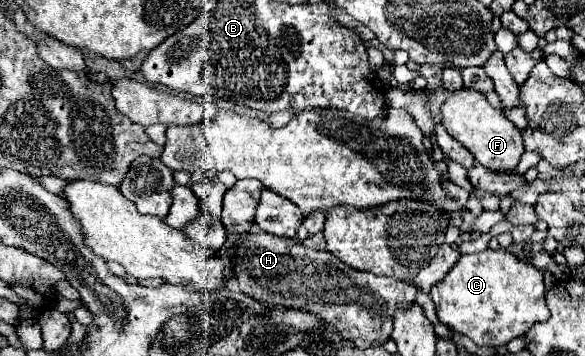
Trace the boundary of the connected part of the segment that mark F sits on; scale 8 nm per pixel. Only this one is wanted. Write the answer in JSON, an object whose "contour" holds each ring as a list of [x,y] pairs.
{"contour":[[[467,87],[451,91],[449,99],[441,107],[441,125],[449,135],[461,141],[483,167],[493,171],[515,169],[521,153],[525,151],[521,131],[517,131],[517,127],[505,117],[505,113],[491,107],[483,93],[471,91]]]}

